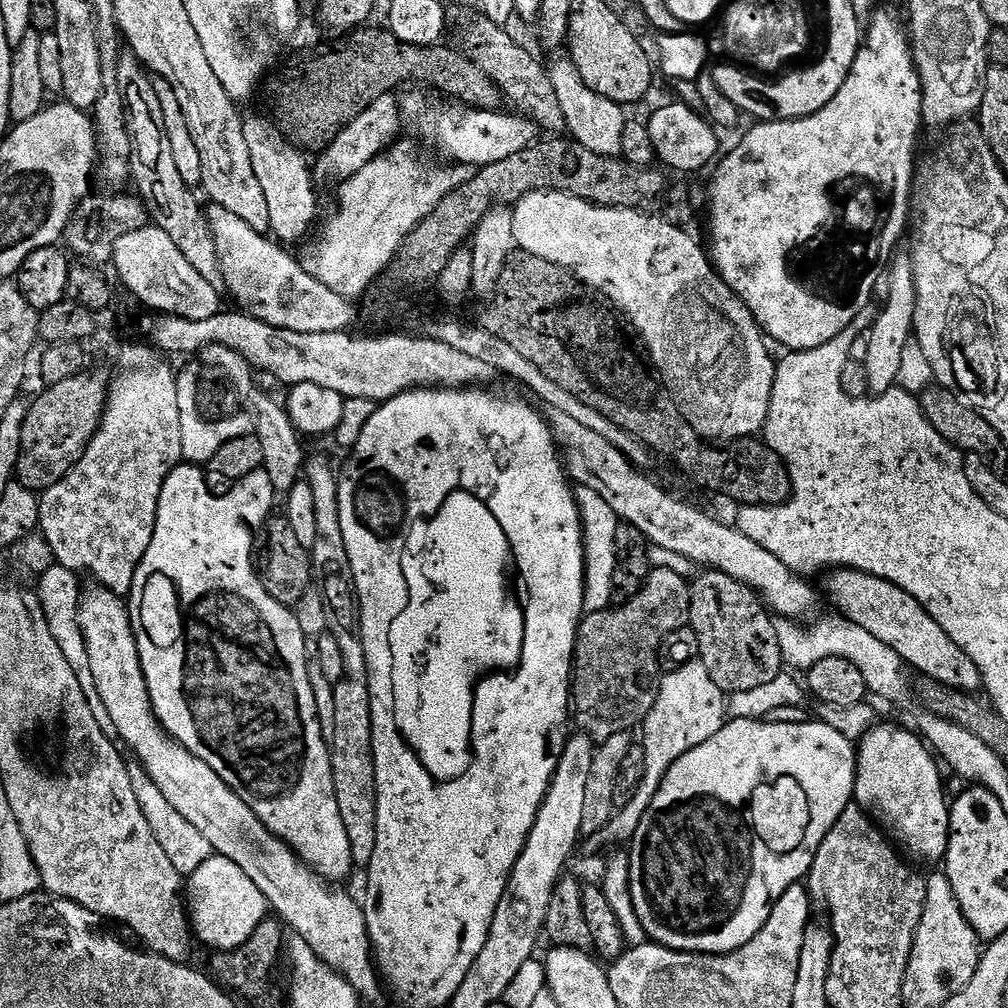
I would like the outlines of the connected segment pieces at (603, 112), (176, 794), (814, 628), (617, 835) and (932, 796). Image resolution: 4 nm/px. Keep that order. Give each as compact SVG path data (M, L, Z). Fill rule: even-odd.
M563 59L550 64L550 75L554 82L554 94L558 94L558 102L562 106L562 114L566 114L566 126L571 139L586 146L586 150L594 150L594 154L620 156L622 130L626 123L625 109L610 102L610 98L602 98L602 94L594 94L594 90L582 82L582 74L578 74L572 59Z
M85 587L80 597L80 625L82 634L86 638L86 654L90 654L90 671L94 674L92 688L100 695L101 705L99 704L99 707L102 712L102 707L104 707L103 715L106 720L106 715L108 715L109 720L107 723L109 725L112 723L116 727L115 735L121 741L124 739L128 743L127 751L129 753L132 751L131 755L143 764L150 774L154 786L158 786L158 790L162 790L166 802L170 802L170 806L174 806L174 810L178 810L178 814L182 814L182 818L186 818L186 822L190 822L190 826L194 826L194 830L199 830L208 839L213 853L230 858L230 862L242 866L246 878L250 878L250 882L254 882L254 886L258 886L258 890L262 890L271 911L289 929L292 927L291 931L303 938L314 950L314 954L318 954L318 958L322 962L326 962L326 966L330 966L339 976L348 980L350 986L361 998L365 1001L378 999L380 988L382 989L382 977L376 967L361 901L357 897L355 900L354 897L347 896L344 892L332 893L333 885L313 872L274 833L266 830L266 826L262 826L258 814L254 814L254 810L250 810L250 806L246 806L246 802L242 802L242 798L238 798L234 794L234 790L230 790L230 786L226 786L226 782L222 782L222 778L218 778L218 774L214 774L214 770L210 770L210 766L206 766L206 762L202 762L194 754L190 754L190 750L186 750L164 731L162 725L156 721L150 694L146 690L146 678L142 674L142 662L138 658L138 646L132 629L132 618L128 614L125 601L108 588L91 587Z
M837 617L834 618L822 620L806 629L793 619L779 619L776 629L785 665L793 671L807 672L818 662L822 662L823 658L845 658L861 671L871 695L878 695L894 704L904 704L912 698L911 681L908 682L900 672L905 671L906 668L901 656L895 654L890 646L883 645L874 634L867 633L860 626L854 626Z
M691 660L680 668L671 669L667 675L668 677L660 680L660 690L656 694L656 701L642 725L646 774L642 777L634 798L630 798L626 806L617 808L612 813L612 821L602 826L602 830L598 830L593 836L583 841L582 852L584 848L588 856L594 855L603 844L624 846L631 842L638 830L638 822L642 822L642 814L646 814L650 802L654 802L654 794L658 794L658 786L662 786L662 778L666 778L670 766L674 766L674 762L678 762L682 754L694 750L694 746L700 746L707 739L718 734L718 730L724 728L727 723L726 694L720 687L714 686L713 679L710 678L704 663Z
M880 722L864 735L856 754L854 800L909 861L939 865L948 853L950 800L944 797L944 780L940 777L937 757L912 732Z

